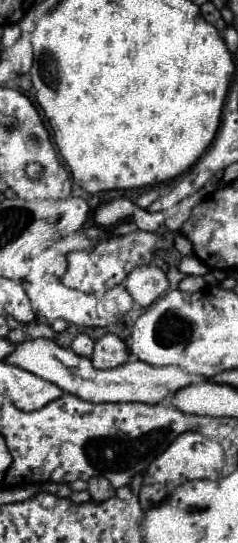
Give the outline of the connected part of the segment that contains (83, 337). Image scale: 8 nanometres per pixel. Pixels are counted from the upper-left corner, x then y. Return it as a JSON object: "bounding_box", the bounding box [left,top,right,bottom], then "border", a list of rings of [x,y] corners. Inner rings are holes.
{"bounding_box":[70,334,94,356],"border":[[[78,334],[74,340],[72,340],[72,346],[70,346],[76,354],[82,354],[82,356],[92,356],[92,350],[94,350],[94,340],[88,336],[88,334]]]}

